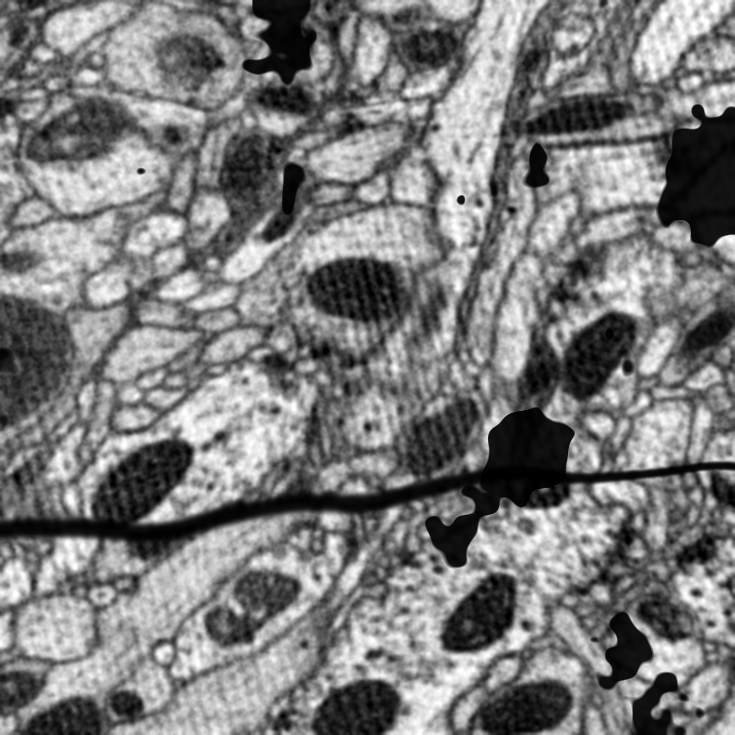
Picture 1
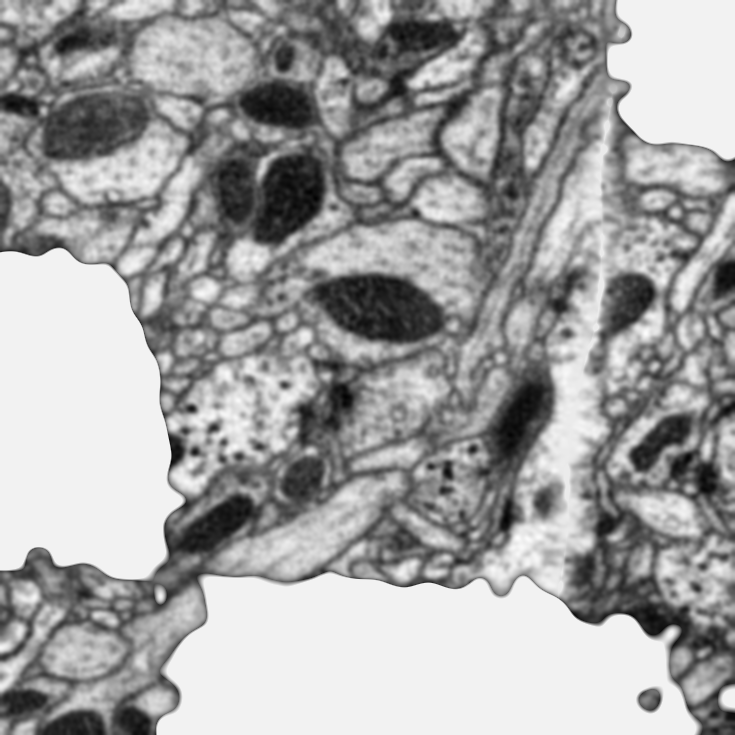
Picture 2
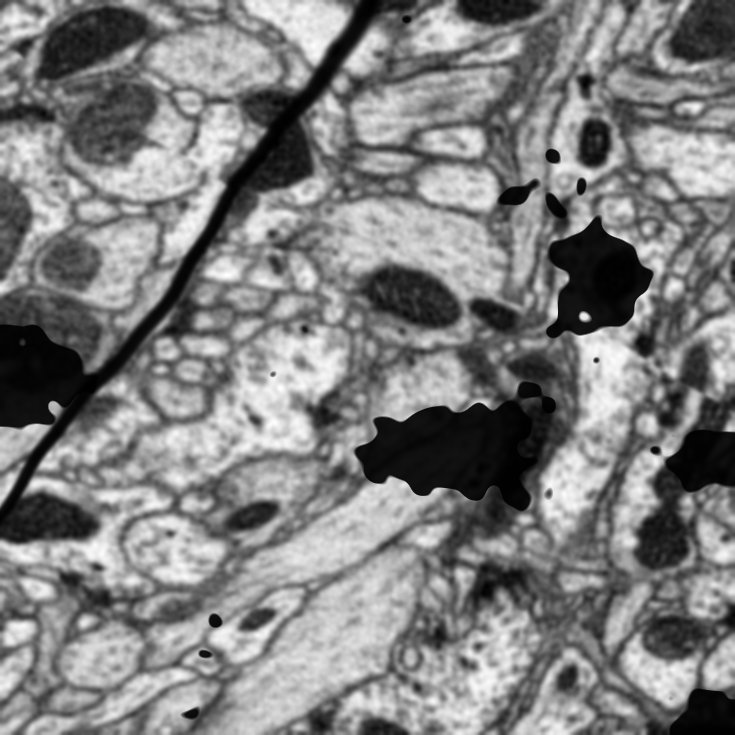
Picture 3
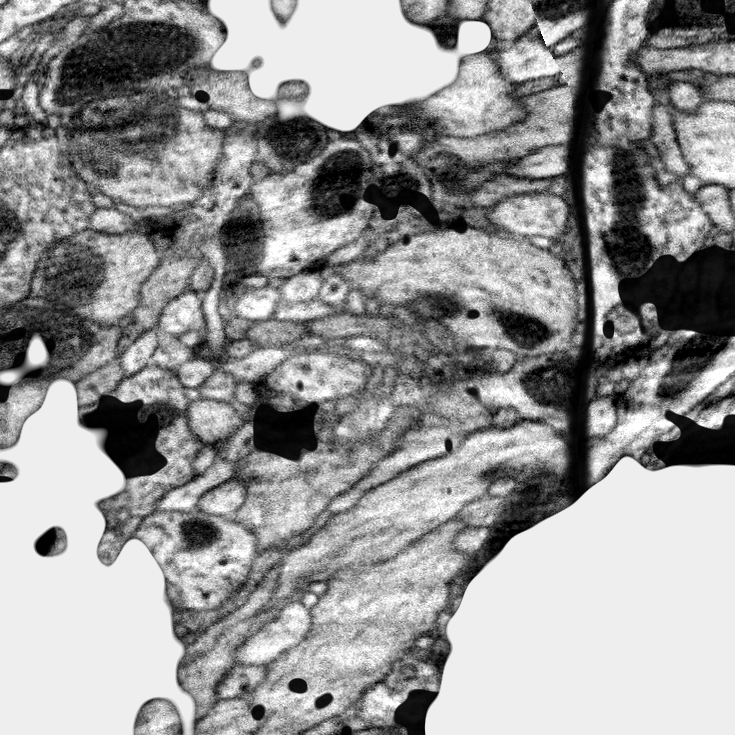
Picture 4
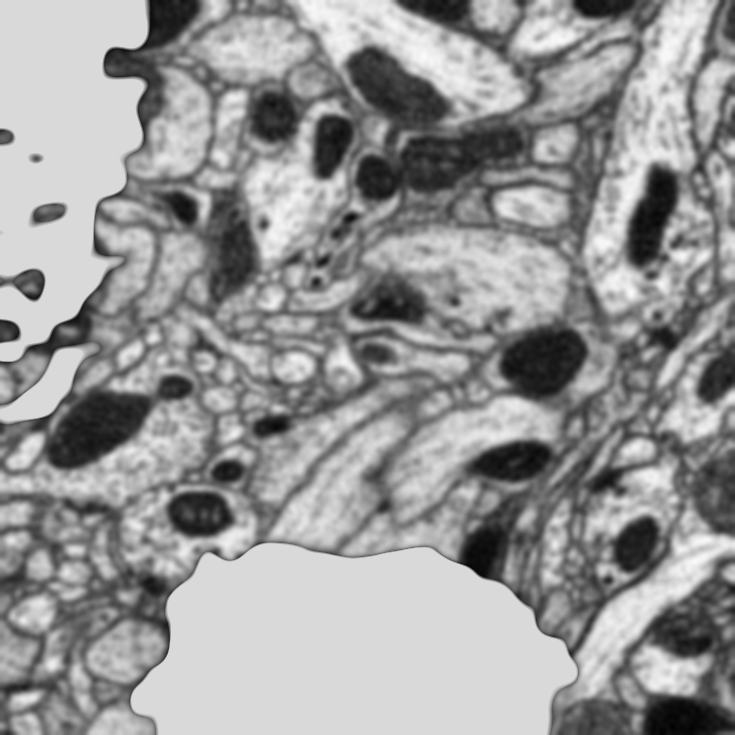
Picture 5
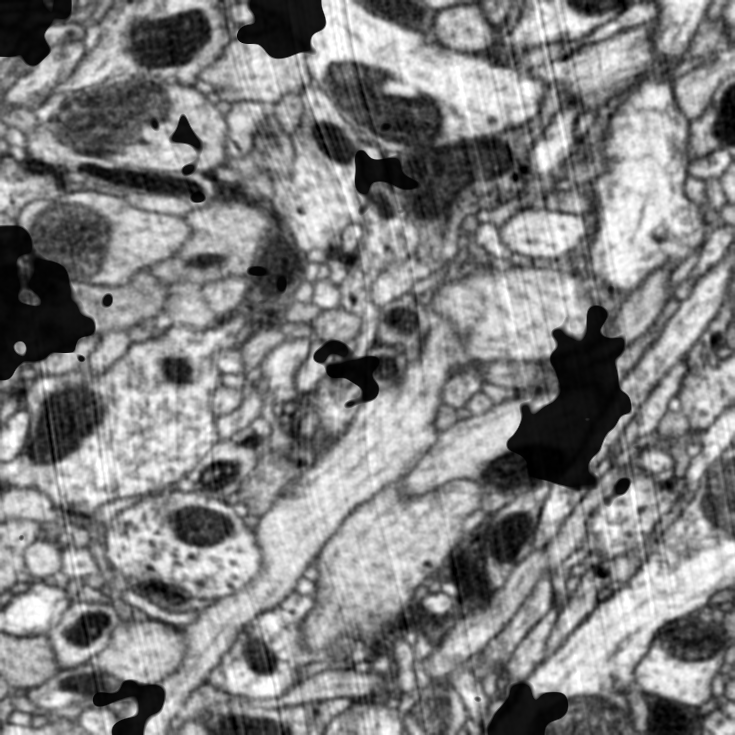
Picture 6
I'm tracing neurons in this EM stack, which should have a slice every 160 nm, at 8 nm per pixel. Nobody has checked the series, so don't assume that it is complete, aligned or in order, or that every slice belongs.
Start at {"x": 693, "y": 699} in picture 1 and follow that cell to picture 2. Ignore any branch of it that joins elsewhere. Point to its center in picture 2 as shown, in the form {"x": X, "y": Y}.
{"x": 710, "y": 676}

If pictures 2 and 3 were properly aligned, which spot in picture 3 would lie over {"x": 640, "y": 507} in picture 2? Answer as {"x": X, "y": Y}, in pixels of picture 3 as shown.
{"x": 656, "y": 515}

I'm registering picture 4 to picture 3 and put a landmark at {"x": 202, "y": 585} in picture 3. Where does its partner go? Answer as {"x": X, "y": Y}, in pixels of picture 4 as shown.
{"x": 206, "y": 599}

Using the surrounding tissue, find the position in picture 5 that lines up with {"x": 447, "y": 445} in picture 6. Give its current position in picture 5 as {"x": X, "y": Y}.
{"x": 462, "y": 432}

